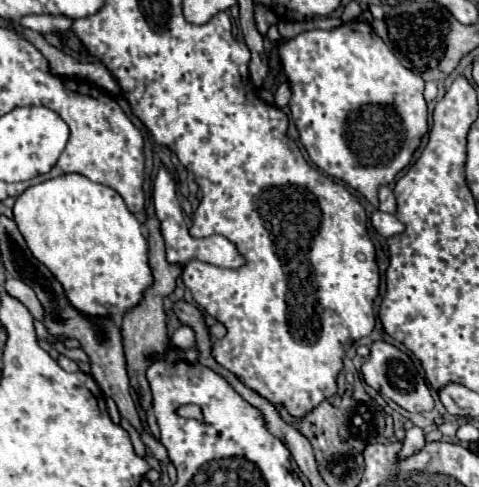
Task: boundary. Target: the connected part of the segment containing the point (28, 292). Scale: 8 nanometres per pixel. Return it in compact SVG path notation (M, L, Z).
M8 277L8 281L6 281L6 291L8 291L8 295L12 295L14 299L18 299L18 301L32 313L34 319L38 319L38 321L44 319L44 309L42 309L42 305L40 305L40 301L36 299L34 291L32 291L24 281Z

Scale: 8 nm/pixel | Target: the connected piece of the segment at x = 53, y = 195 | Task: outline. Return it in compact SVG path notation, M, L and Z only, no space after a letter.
M78 173L42 181L16 199L14 221L32 255L62 283L70 305L82 315L124 315L152 287L148 241L142 225L112 187L94 183Z

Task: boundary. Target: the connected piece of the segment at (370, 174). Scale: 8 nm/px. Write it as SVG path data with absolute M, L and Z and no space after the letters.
M360 19L348 21L332 31L314 29L300 33L280 47L280 59L292 87L292 119L312 163L326 175L342 179L378 207L378 187L390 185L412 161L414 151L428 131L424 79L402 67L374 29Z

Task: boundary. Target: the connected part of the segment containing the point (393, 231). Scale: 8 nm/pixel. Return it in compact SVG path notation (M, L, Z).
M384 211L372 213L372 225L382 237L392 237L392 235L398 235L404 231L404 225L396 219L396 215L384 213Z

